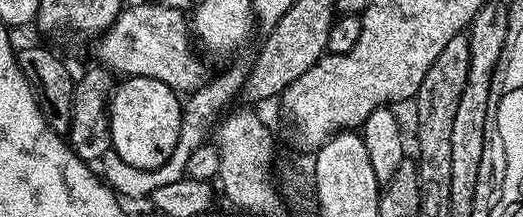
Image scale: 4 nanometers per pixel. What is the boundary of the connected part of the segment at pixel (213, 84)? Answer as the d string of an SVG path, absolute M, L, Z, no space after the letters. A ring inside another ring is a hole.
M253 44L245 45L234 55L233 64L227 67L217 78L213 77L202 84L196 91L190 93L182 103L181 120L179 128L179 142L175 144L175 151L171 158L161 167L155 170L140 170L139 167L130 166L123 161L117 151L110 149L99 161L99 170L105 183L124 199L135 200L148 199L155 190L159 190L168 183L174 183L186 177L187 159L207 142L207 128L211 127L219 111L221 111L231 99L240 95L243 86L250 77L251 69L258 57L258 47ZM101 168L101 169L100 169ZM127 197L127 198L126 198Z

